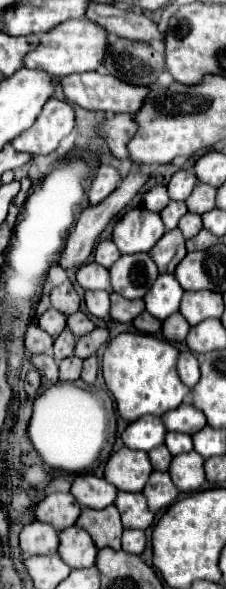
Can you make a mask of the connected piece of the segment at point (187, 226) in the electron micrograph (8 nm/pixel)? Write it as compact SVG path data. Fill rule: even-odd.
M186 213L180 223L178 223L178 229L182 229L184 237L190 239L192 235L196 235L196 231L202 229L202 217L198 213Z

